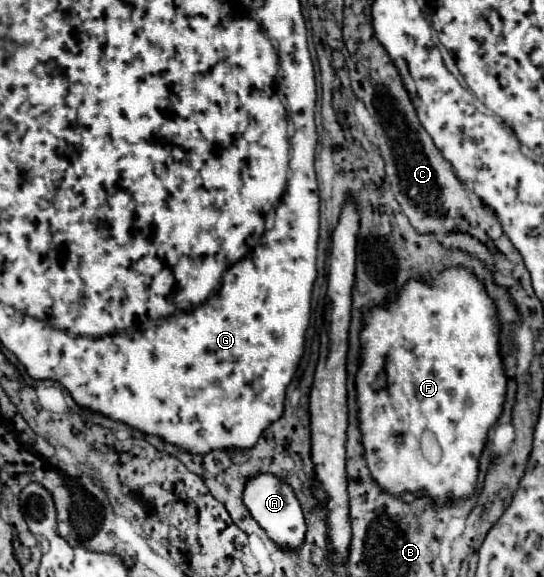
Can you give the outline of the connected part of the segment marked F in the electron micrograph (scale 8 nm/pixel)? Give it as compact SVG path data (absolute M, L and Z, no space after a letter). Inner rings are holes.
M452 267L446 269L442 273L436 275L432 285L426 285L424 281L408 281L408 285L404 285L400 297L388 305L388 309L372 309L372 313L368 313L366 317L366 325L364 325L364 333L360 333L360 339L364 341L364 357L360 363L360 371L356 375L356 387L358 387L358 409L360 409L360 429L362 429L362 443L366 449L366 461L370 467L372 477L376 477L376 481L380 483L380 487L388 493L396 493L402 495L404 501L412 501L416 495L428 495L432 497L438 505L450 503L452 499L462 499L462 497L470 497L474 493L474 483L478 477L478 457L482 453L484 441L486 441L486 433L488 429L496 423L496 419L502 413L502 401L504 401L504 393L506 393L506 377L502 371L502 361L500 361L500 353L498 353L498 329L492 323L494 317L494 303L492 299L484 293L484 287L480 285L480 281L462 267ZM380 359L384 361L384 383L380 389ZM430 429L436 439L438 445L442 449L442 459L438 461L438 465L430 463L424 459L422 455L422 433Z

